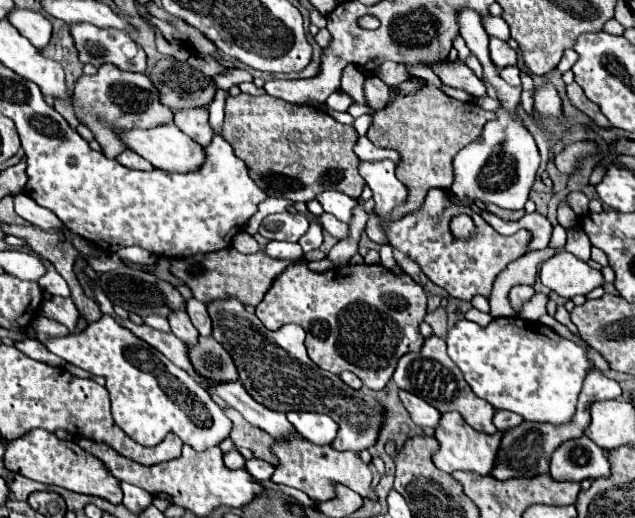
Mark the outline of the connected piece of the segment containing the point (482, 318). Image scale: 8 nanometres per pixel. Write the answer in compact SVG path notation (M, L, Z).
M469 309L469 311L465 313L465 319L471 319L471 321L473 321L473 323L477 323L477 325L487 325L493 317L491 317L489 313L479 311L479 309Z

